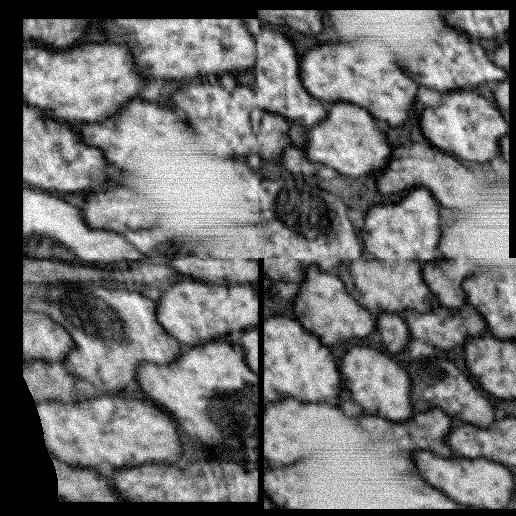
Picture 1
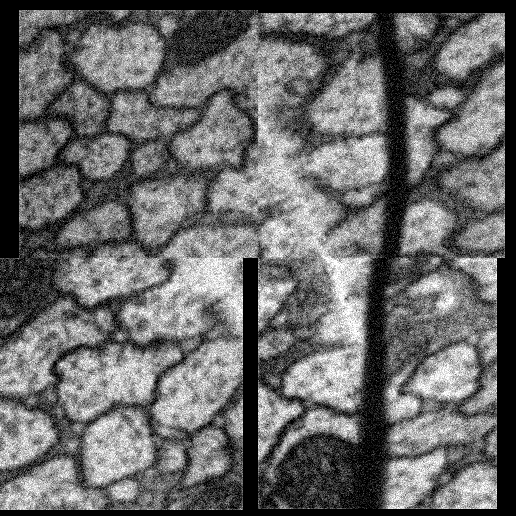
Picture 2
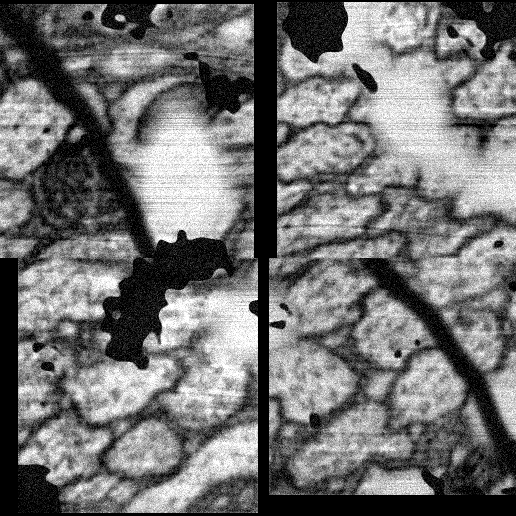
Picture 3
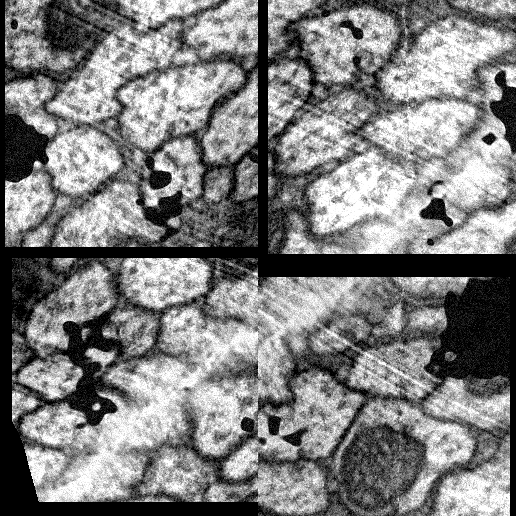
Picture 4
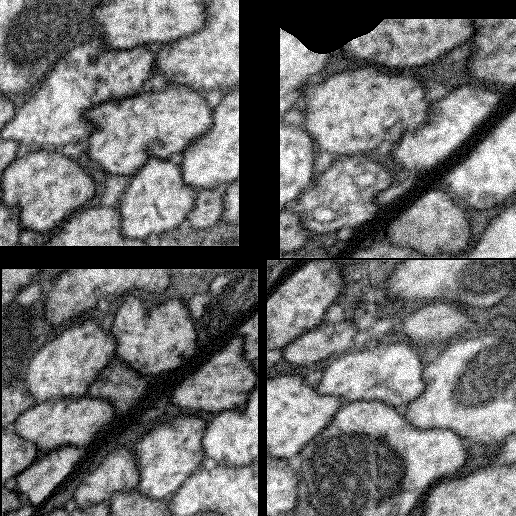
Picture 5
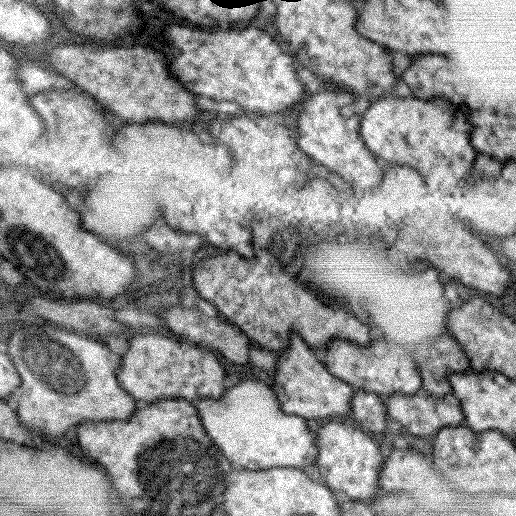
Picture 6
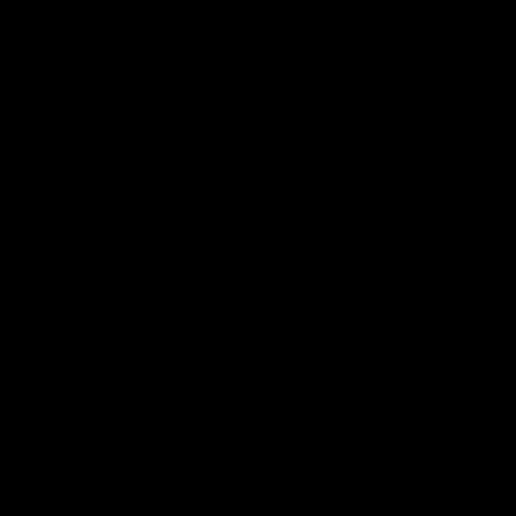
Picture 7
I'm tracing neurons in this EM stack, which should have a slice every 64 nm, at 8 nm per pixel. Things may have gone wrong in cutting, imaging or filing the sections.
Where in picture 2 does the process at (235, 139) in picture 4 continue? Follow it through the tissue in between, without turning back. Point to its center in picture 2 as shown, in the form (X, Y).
(187, 396)

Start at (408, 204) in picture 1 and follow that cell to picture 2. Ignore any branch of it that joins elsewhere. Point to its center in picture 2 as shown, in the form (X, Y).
(128, 57)

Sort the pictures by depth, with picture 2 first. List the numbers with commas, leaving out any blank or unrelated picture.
2, 4, 5, 3, 6, 1

